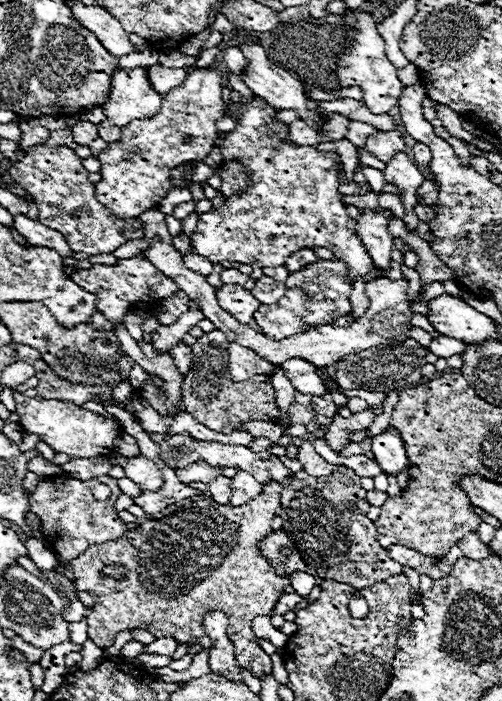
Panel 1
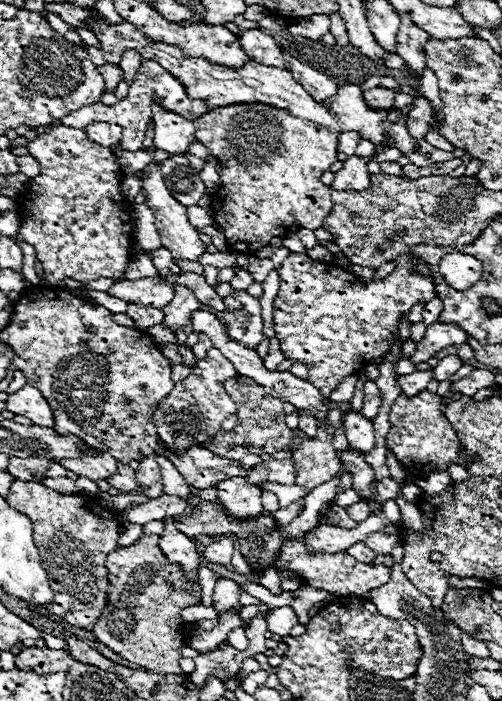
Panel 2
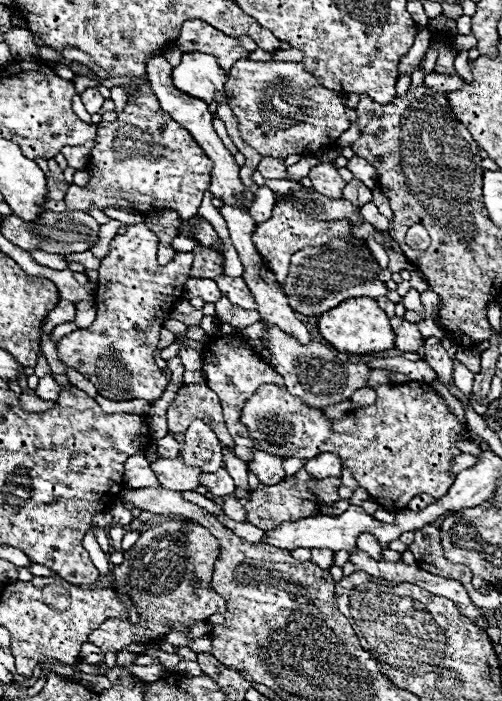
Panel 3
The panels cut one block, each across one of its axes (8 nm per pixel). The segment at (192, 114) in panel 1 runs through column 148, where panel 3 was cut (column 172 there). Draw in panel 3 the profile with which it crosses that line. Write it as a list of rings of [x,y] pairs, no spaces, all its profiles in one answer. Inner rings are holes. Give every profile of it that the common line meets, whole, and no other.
[[[140,86],[140,96],[136,100],[128,100],[126,108],[118,112],[116,122],[100,122],[96,146],[90,152],[90,184],[88,188],[80,188],[72,184],[66,192],[66,206],[68,210],[80,210],[88,212],[88,208],[94,204],[96,208],[130,208],[138,212],[160,212],[160,210],[174,210],[182,220],[188,220],[198,214],[200,202],[204,198],[204,192],[210,186],[210,172],[212,172],[212,160],[204,154],[204,150],[192,140],[192,134],[186,132],[176,120],[172,120],[166,112],[162,112],[154,92],[150,86]]]

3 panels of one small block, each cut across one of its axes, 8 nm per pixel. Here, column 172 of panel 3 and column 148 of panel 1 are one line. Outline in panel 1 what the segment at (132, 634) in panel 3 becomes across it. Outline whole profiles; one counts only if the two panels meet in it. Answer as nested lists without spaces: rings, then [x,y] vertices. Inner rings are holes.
[[[286,476],[280,482],[270,482],[262,486],[262,492],[250,500],[250,504],[244,506],[226,506],[214,502],[210,496],[200,496],[198,502],[188,504],[174,514],[162,516],[158,520],[146,520],[138,528],[126,532],[126,536],[118,540],[110,540],[104,544],[94,544],[88,550],[84,550],[80,556],[72,560],[72,572],[76,574],[76,590],[88,592],[96,604],[94,610],[88,612],[88,638],[100,646],[108,648],[112,646],[114,638],[122,630],[142,628],[152,632],[156,638],[170,636],[180,644],[200,644],[202,648],[210,648],[212,640],[204,632],[202,618],[210,610],[220,610],[228,616],[228,628],[226,634],[230,636],[234,650],[236,650],[236,662],[240,668],[250,670],[254,676],[262,676],[264,672],[272,670],[270,656],[258,646],[254,634],[252,634],[252,620],[256,616],[268,616],[274,614],[274,606],[278,598],[282,596],[282,588],[290,584],[290,578],[278,578],[274,570],[268,566],[268,562],[258,552],[258,540],[264,540],[272,528],[270,522],[274,518],[274,512],[280,508],[280,492],[284,486],[290,484],[290,476]],[[106,564],[122,564],[128,570],[128,578],[122,582],[116,580],[102,580],[100,570]]]

